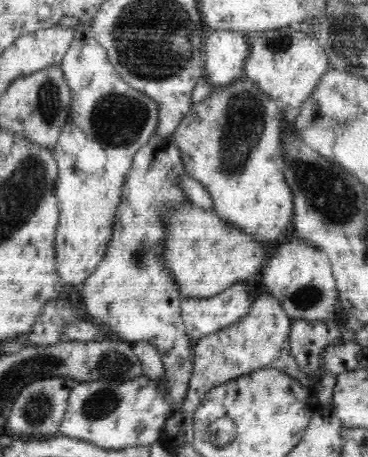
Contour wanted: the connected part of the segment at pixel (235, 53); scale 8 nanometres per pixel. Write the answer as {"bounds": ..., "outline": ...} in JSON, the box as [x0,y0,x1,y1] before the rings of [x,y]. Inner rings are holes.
{"bounds":[202,31,250,89],"outline":[[[214,31],[202,45],[204,75],[214,89],[245,76],[244,65],[250,52],[247,36],[238,31]]]}

